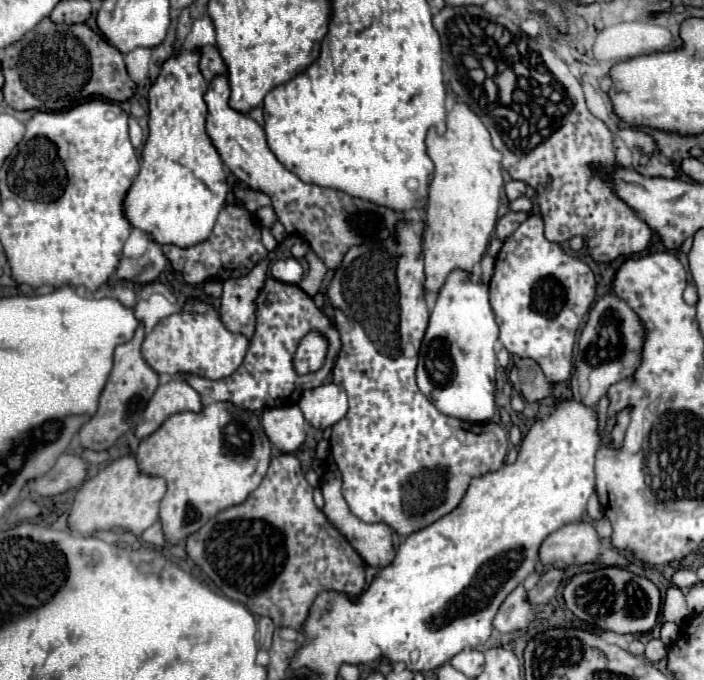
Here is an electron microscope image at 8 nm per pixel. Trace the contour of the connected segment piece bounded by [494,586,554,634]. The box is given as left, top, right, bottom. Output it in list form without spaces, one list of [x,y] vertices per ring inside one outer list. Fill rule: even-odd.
[[[518,586],[508,594],[508,598],[502,602],[496,618],[494,628],[504,632],[514,632],[520,628],[526,628],[534,618],[550,618],[554,614],[554,606],[530,606],[526,600],[524,586]]]

